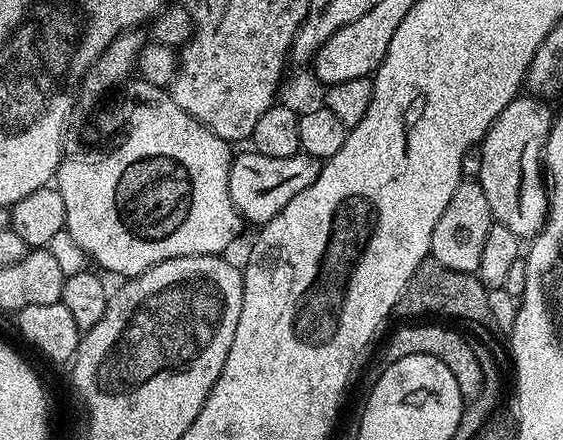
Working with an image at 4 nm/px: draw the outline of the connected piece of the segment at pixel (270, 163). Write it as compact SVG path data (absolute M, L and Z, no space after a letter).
M247 149L243 155L235 154L230 160L228 193L247 224L261 225L279 215L296 193L304 193L308 185L315 183L319 170L319 160L310 155L299 153L292 157L264 157L259 151Z

